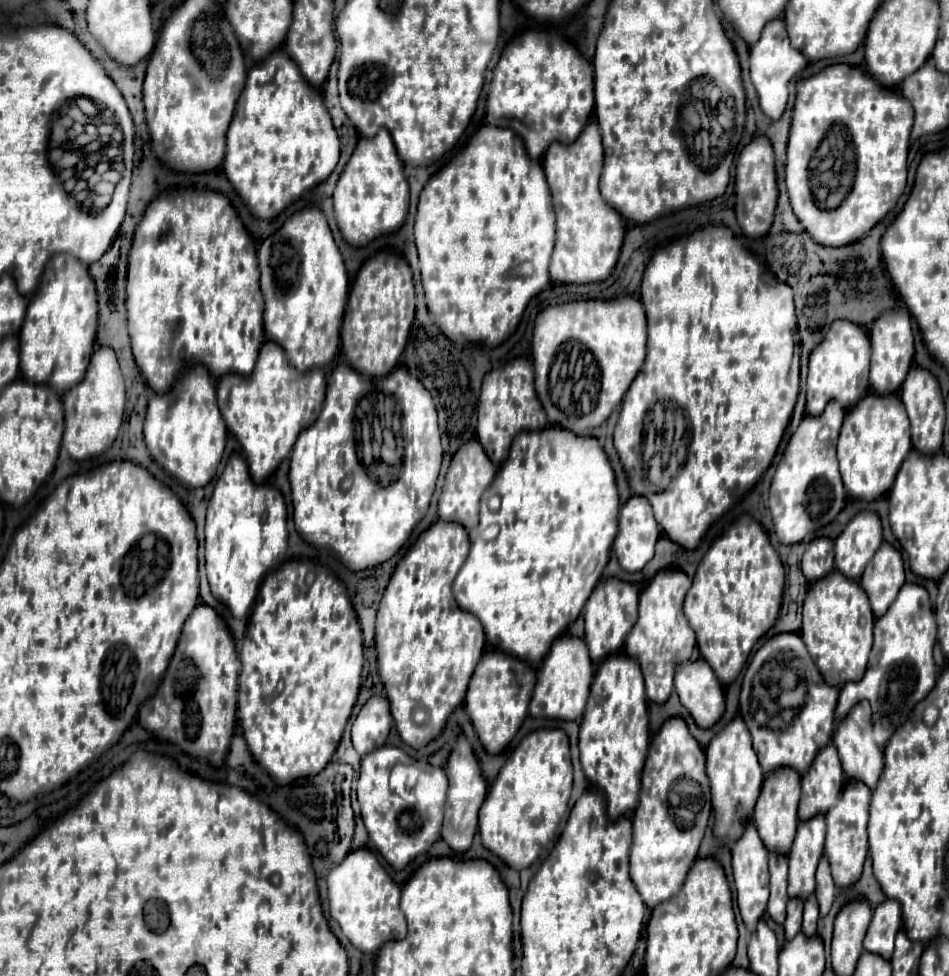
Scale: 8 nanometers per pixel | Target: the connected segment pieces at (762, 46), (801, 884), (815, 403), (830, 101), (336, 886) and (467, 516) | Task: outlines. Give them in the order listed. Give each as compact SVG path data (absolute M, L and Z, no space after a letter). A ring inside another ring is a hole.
M782 19L770 21L770 25L766 25L766 29L762 31L762 37L758 39L758 45L750 49L750 79L758 93L760 107L770 119L780 119L788 103L790 79L794 79L796 73L802 71L806 65L808 65L808 59L802 57L802 53L798 53L798 49L790 45L784 21Z
M818 813L808 821L798 823L796 839L788 853L790 873L788 873L788 893L790 897L806 899L814 889L814 873L818 867L818 859L824 853L824 835L826 823L824 815Z
M834 321L830 325L822 345L810 353L808 365L808 399L806 413L820 415L830 399L842 403L842 407L854 405L868 391L868 367L870 367L870 339L868 333L852 321Z
M836 63L836 65L828 65L824 67L820 73L806 77L806 79L798 79L796 81L796 99L794 99L794 107L792 107L792 125L790 125L790 141L788 141L788 161L786 161L786 187L788 187L788 195L790 195L790 203L792 209L798 217L798 221L802 223L802 227L810 233L810 237L814 237L814 241L818 241L820 245L830 245L830 247L840 247L852 241L858 241L862 237L866 237L866 233L880 221L886 217L888 211L894 209L896 201L900 199L900 195L906 189L906 159L908 159L908 147L910 147L910 129L912 129L912 119L914 119L914 109L910 109L910 101L906 101L906 97L902 97L900 91L896 89L886 89L882 85L878 85L878 81L874 81L874 77L870 77L862 67L858 65L846 65L846 63ZM844 139L854 143L856 149L856 161L854 161L854 153L844 153Z
M370 849L348 853L342 865L336 865L328 875L330 915L338 921L350 943L364 953L376 953L386 941L406 937L406 917L400 909L400 895L400 887Z
M470 439L462 449L458 449L452 457L452 463L446 473L444 489L438 501L438 517L442 521L456 521L468 527L472 531L478 525L478 513L480 513L480 499L484 491L492 485L496 475L496 465L486 457L482 445L478 445L478 439Z

